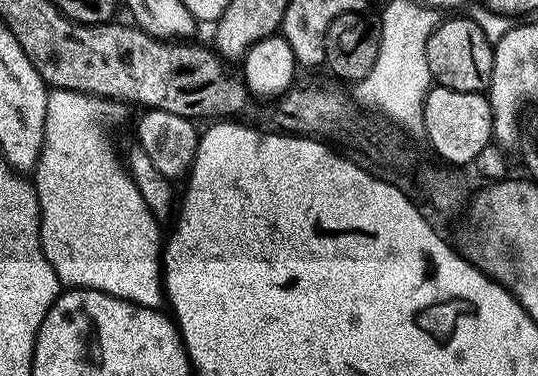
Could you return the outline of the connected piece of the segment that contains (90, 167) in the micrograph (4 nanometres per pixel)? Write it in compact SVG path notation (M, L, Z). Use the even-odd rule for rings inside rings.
M51 88L48 92L48 115L46 116L46 130L44 131L44 143L42 151L38 156L38 163L32 173L32 184L38 192L38 202L42 218L40 219L40 239L42 240L42 250L52 263L52 271L56 271L59 286L71 289L95 289L104 291L113 297L119 297L125 301L130 301L133 305L143 305L149 309L158 309L164 301L164 288L162 278L162 250L164 248L164 233L161 233L160 222L154 218L154 212L144 203L144 195L136 187L136 183L130 177L129 168L118 158L118 153L114 150L114 145L110 142L110 137L106 134L106 128L114 125L122 117L123 106L119 102L111 101L104 97L95 97L92 93L77 93L71 89Z

